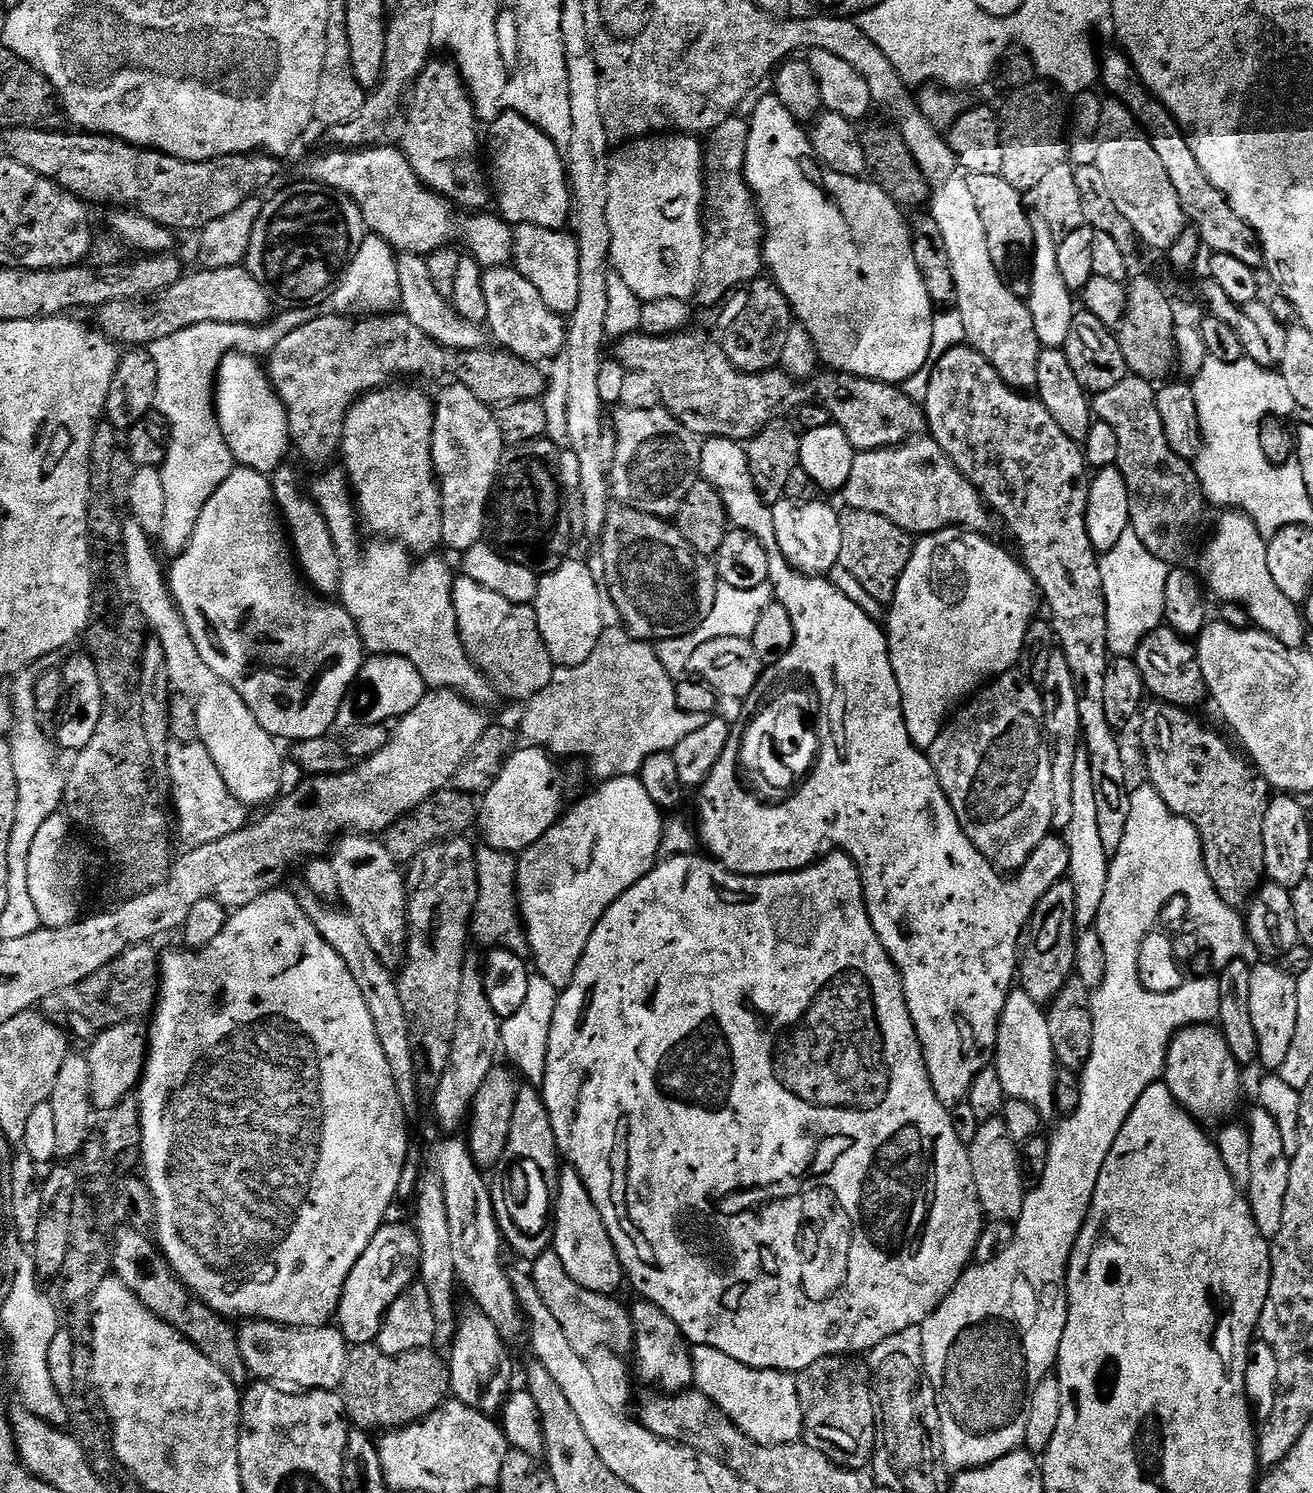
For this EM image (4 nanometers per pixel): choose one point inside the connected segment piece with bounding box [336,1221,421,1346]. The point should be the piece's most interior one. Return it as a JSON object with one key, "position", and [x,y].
{"position":[391,1262]}

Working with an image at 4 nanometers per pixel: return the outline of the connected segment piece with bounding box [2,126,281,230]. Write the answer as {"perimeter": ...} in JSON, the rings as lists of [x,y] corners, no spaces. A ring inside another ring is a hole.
{"perimeter":[[[37,126],[34,128],[9,128],[3,133],[4,148],[2,148],[3,155],[8,159],[18,162],[22,166],[26,166],[30,170],[34,170],[42,178],[53,180],[59,188],[66,192],[71,192],[73,196],[80,197],[85,202],[96,204],[132,204],[135,211],[139,212],[141,216],[149,216],[151,220],[156,220],[164,225],[169,230],[177,230],[176,228],[193,228],[199,230],[205,228],[210,222],[214,222],[214,218],[222,218],[226,214],[232,213],[242,206],[242,202],[253,199],[260,191],[275,178],[280,172],[281,161],[273,158],[268,154],[245,154],[243,156],[221,156],[218,160],[203,160],[195,164],[193,160],[179,160],[173,156],[167,156],[164,152],[157,152],[150,148],[138,148],[134,144],[127,144],[125,140],[118,140],[115,136],[101,136],[99,134],[76,134],[80,136],[67,136],[64,132],[43,132],[43,127]]]}

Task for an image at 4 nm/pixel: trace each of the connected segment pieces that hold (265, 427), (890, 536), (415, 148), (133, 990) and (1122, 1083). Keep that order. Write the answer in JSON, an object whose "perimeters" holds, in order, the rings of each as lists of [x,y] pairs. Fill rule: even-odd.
{"perimeters":[[[[229,354],[216,371],[216,417],[222,426],[226,446],[230,446],[233,461],[241,468],[271,477],[285,463],[292,435],[288,411],[280,395],[272,388],[265,365],[252,354]]],[[[848,510],[841,515],[840,525],[842,550],[839,567],[854,574],[854,578],[858,578],[862,586],[866,586],[866,594],[881,602],[892,601],[912,557],[913,537],[894,522],[890,522],[890,518],[882,518],[882,514]]],[[[448,58],[447,60],[436,59],[429,59],[428,65],[416,79],[415,88],[411,89],[410,103],[406,108],[408,121],[404,131],[402,151],[419,180],[428,185],[433,192],[443,196],[453,205],[461,204],[462,207],[468,208],[464,210],[484,210],[489,207],[490,177],[486,171],[485,161],[482,159],[482,132],[476,129],[478,117],[472,96],[456,64]]],[[[151,943],[134,946],[102,966],[102,970],[94,970],[90,978],[82,978],[82,982],[50,994],[42,1002],[43,1016],[69,1037],[77,1036],[85,1042],[110,1026],[136,1022],[144,1015],[147,1017],[158,1003],[158,977],[162,972],[152,947]]],[[[1144,782],[1141,788],[1138,786],[1132,788],[1132,797],[1130,798],[1130,818],[1126,822],[1126,835],[1122,838],[1122,846],[1118,846],[1118,850],[1111,857],[1108,866],[1109,881],[1106,882],[1105,897],[1102,899],[1100,913],[1097,916],[1094,929],[1099,938],[1102,940],[1102,947],[1106,954],[1106,972],[1102,978],[1100,987],[1095,989],[1092,998],[1092,1017],[1094,1018],[1094,1050],[1090,1050],[1090,1058],[1086,1062],[1084,1071],[1079,1073],[1080,1077],[1080,1101],[1078,1102],[1078,1110],[1063,1117],[1064,1121],[1056,1128],[1056,1133],[1052,1136],[1052,1141],[1048,1144],[1048,1157],[1044,1160],[1044,1173],[1040,1176],[1040,1181],[1036,1184],[1036,1189],[1029,1191],[1024,1198],[1022,1206],[1022,1214],[1020,1219],[1015,1221],[1016,1233],[1014,1234],[1014,1242],[1010,1242],[1010,1246],[1006,1246],[1006,1250],[1002,1250],[1002,1254],[998,1254],[998,1258],[994,1258],[994,1262],[986,1262],[985,1264],[973,1263],[965,1268],[963,1274],[960,1275],[960,1281],[952,1288],[951,1294],[945,1298],[942,1303],[934,1310],[934,1314],[930,1314],[924,1320],[923,1324],[919,1325],[922,1330],[922,1354],[924,1355],[924,1372],[930,1378],[930,1382],[934,1386],[934,1394],[936,1395],[936,1405],[938,1406],[938,1414],[940,1415],[940,1433],[942,1434],[942,1450],[944,1451],[944,1466],[953,1473],[959,1474],[966,1472],[970,1468],[985,1468],[987,1464],[992,1464],[998,1458],[1002,1458],[1006,1454],[1017,1451],[1024,1443],[1024,1435],[1026,1434],[1026,1422],[1028,1403],[1031,1402],[1031,1395],[1034,1394],[1035,1387],[1047,1377],[1053,1369],[1057,1367],[1058,1357],[1060,1354],[1060,1343],[1062,1342],[1062,1334],[1066,1330],[1066,1318],[1068,1317],[1068,1263],[1072,1257],[1072,1251],[1076,1245],[1078,1234],[1082,1230],[1082,1226],[1088,1217],[1088,1211],[1092,1205],[1094,1198],[1094,1190],[1098,1186],[1098,1174],[1102,1174],[1102,1166],[1106,1162],[1106,1154],[1110,1154],[1110,1146],[1114,1146],[1114,1138],[1118,1138],[1118,1134],[1122,1134],[1122,1126],[1126,1126],[1126,1118],[1130,1118],[1130,1110],[1134,1110],[1134,1106],[1138,1102],[1138,1098],[1142,1098],[1142,1094],[1146,1094],[1146,1090],[1151,1084],[1157,1083],[1164,1075],[1164,1067],[1166,1066],[1166,1054],[1170,1042],[1182,1031],[1188,1028],[1191,1024],[1212,1024],[1216,1020],[1218,1014],[1218,986],[1220,985],[1220,975],[1222,970],[1226,970],[1226,966],[1231,960],[1237,959],[1241,955],[1240,952],[1246,948],[1246,924],[1242,919],[1241,913],[1237,909],[1226,906],[1226,902],[1222,902],[1222,898],[1218,898],[1218,894],[1214,890],[1214,882],[1210,882],[1210,874],[1206,870],[1206,862],[1204,861],[1204,847],[1200,841],[1200,835],[1194,825],[1186,818],[1182,818],[1178,814],[1174,814],[1170,810],[1170,806],[1166,806],[1166,802],[1162,802],[1162,798],[1158,794],[1158,790],[1152,787],[1151,783]],[[1174,894],[1186,894],[1192,902],[1192,910],[1196,914],[1196,918],[1200,918],[1200,928],[1204,932],[1204,938],[1210,940],[1212,944],[1212,956],[1214,962],[1206,962],[1206,960],[1198,960],[1200,962],[1200,978],[1184,978],[1182,982],[1178,982],[1178,986],[1170,988],[1170,990],[1142,990],[1138,978],[1136,978],[1136,952],[1138,952],[1138,942],[1142,938],[1142,934],[1148,930],[1148,926],[1152,924],[1158,908],[1164,904],[1164,900],[1168,900]]]]}

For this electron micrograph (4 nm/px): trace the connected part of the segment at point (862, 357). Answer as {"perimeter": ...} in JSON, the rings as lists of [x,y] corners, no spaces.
{"perimeter":[[[771,94],[759,102],[748,125],[744,173],[752,188],[752,194],[760,206],[760,215],[764,221],[764,262],[767,271],[769,273],[772,271],[770,273],[771,279],[780,287],[782,294],[787,298],[788,304],[792,307],[793,317],[808,331],[816,347],[816,352],[829,369],[849,372],[867,380],[880,380],[883,384],[903,385],[912,376],[925,371],[926,364],[930,360],[931,338],[934,331],[932,325],[934,305],[930,294],[926,294],[926,282],[922,282],[918,262],[914,262],[913,233],[908,232],[907,226],[904,225],[903,214],[905,215],[905,213],[901,211],[896,201],[891,200],[874,182],[855,176],[843,176],[834,170],[825,168],[813,155],[809,133],[805,129],[803,132],[800,128],[803,128],[801,121],[794,119],[790,110],[786,110],[786,106],[782,106],[782,102],[775,94]]]}

